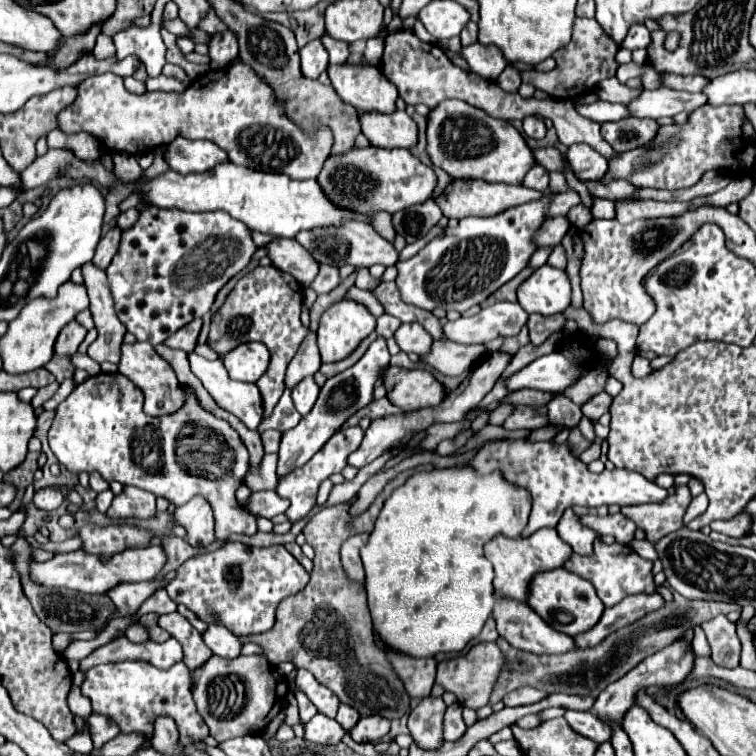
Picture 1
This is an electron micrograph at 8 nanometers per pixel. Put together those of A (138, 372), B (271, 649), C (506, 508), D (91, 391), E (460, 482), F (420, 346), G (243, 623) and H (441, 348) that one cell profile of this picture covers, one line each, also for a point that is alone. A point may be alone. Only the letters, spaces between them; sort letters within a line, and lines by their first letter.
A
B
C E
D
F
G
H

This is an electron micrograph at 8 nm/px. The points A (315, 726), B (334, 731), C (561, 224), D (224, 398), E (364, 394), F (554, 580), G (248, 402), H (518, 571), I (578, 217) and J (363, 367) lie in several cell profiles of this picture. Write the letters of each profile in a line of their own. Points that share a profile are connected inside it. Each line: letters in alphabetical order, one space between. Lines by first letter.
A B
C
D G
E J
F
H
I

